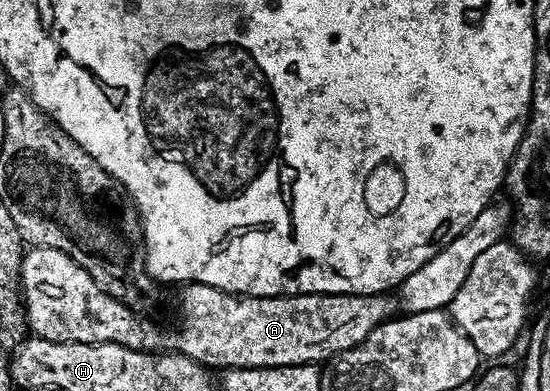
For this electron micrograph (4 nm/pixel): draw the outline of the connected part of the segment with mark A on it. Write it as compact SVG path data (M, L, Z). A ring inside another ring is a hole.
M31 247L24 252L19 268L21 300L27 314L27 328L47 341L77 343L117 343L144 351L174 351L193 359L211 371L224 369L265 369L282 365L326 363L341 351L364 341L382 321L396 312L397 305L387 295L362 293L292 293L286 297L245 297L226 293L217 287L187 283L179 297L179 322L175 329L158 329L128 305L113 299L69 255L56 249Z

